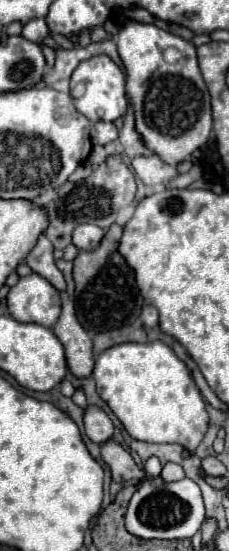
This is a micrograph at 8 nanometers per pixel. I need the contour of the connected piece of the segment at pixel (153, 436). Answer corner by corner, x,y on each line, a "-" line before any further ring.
162,341
152,343
120,343
106,351
102,351
96,357
96,365
92,371
96,379
96,389
100,397
110,405
114,415
122,421
126,431
146,443
178,443
190,451
191,456
195,454
198,443
204,439
208,431
208,411
206,403
200,395
200,389
196,387
190,369
184,361
176,357
176,353

